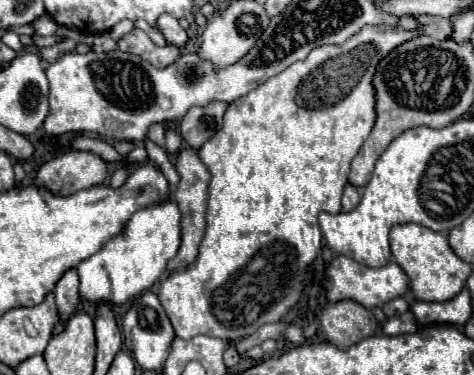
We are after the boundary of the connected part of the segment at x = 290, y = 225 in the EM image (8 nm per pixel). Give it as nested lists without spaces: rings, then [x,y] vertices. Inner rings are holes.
[[[418,16],[418,22],[422,24],[422,30],[392,30],[392,28],[376,28],[380,30],[382,42],[344,42],[342,46],[320,46],[314,48],[306,60],[302,62],[294,62],[292,66],[288,66],[284,72],[276,74],[274,78],[270,78],[268,82],[260,84],[256,90],[252,90],[250,94],[234,100],[230,104],[230,108],[224,114],[224,126],[222,130],[210,138],[200,150],[198,156],[200,160],[208,166],[212,180],[210,180],[210,198],[208,198],[208,210],[206,210],[206,230],[204,230],[204,238],[200,242],[200,252],[194,263],[189,267],[172,272],[158,290],[158,298],[176,330],[176,336],[190,340],[192,336],[198,334],[206,334],[206,336],[216,336],[216,338],[230,338],[230,340],[242,340],[246,336],[250,336],[252,332],[256,332],[260,326],[270,324],[270,322],[278,322],[282,316],[286,316],[302,298],[304,292],[304,280],[306,280],[306,270],[310,268],[310,264],[314,262],[314,258],[318,256],[320,248],[322,248],[322,232],[318,226],[318,214],[320,212],[328,212],[328,214],[338,214],[340,212],[340,198],[342,198],[342,190],[348,182],[348,172],[350,172],[350,162],[352,158],[358,154],[360,146],[364,144],[364,140],[368,138],[374,120],[376,120],[376,112],[374,112],[374,88],[372,88],[372,74],[376,70],[376,64],[388,56],[398,44],[412,40],[420,34],[428,34],[432,38],[438,40],[446,40],[452,32],[452,24],[448,18],[440,18],[440,16]]]

